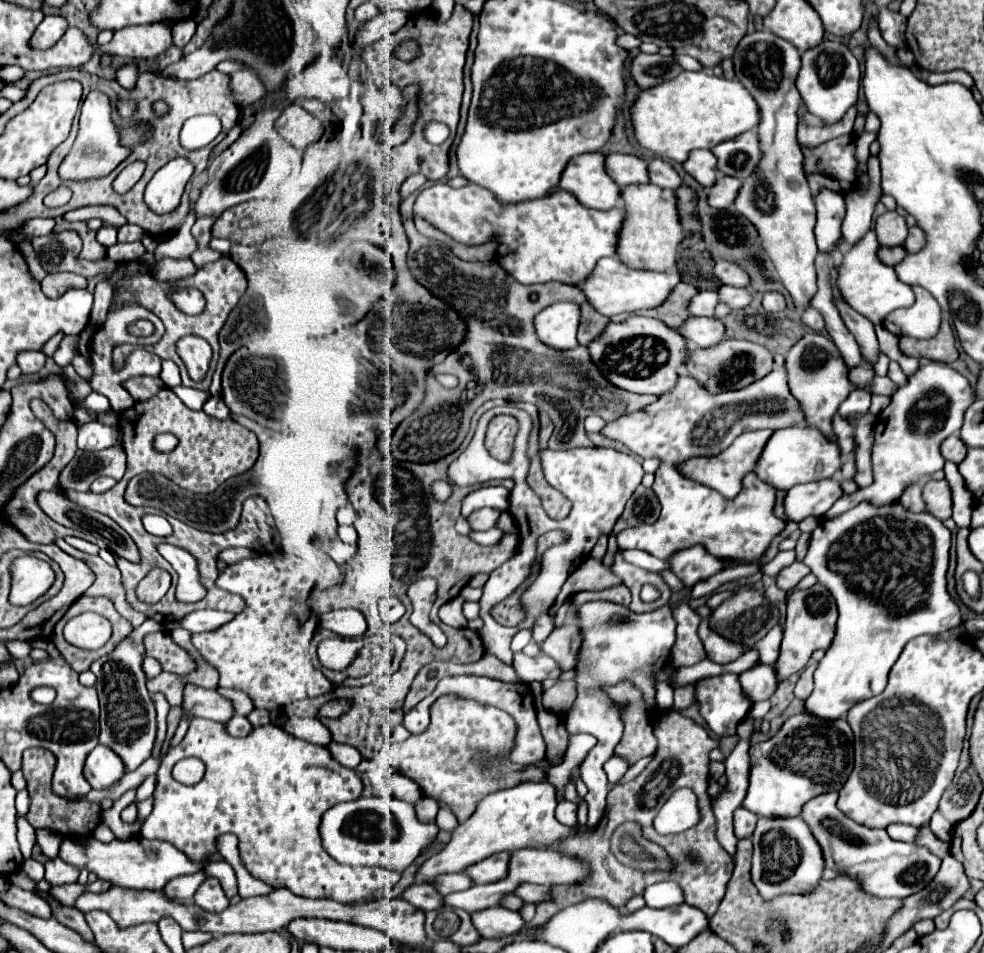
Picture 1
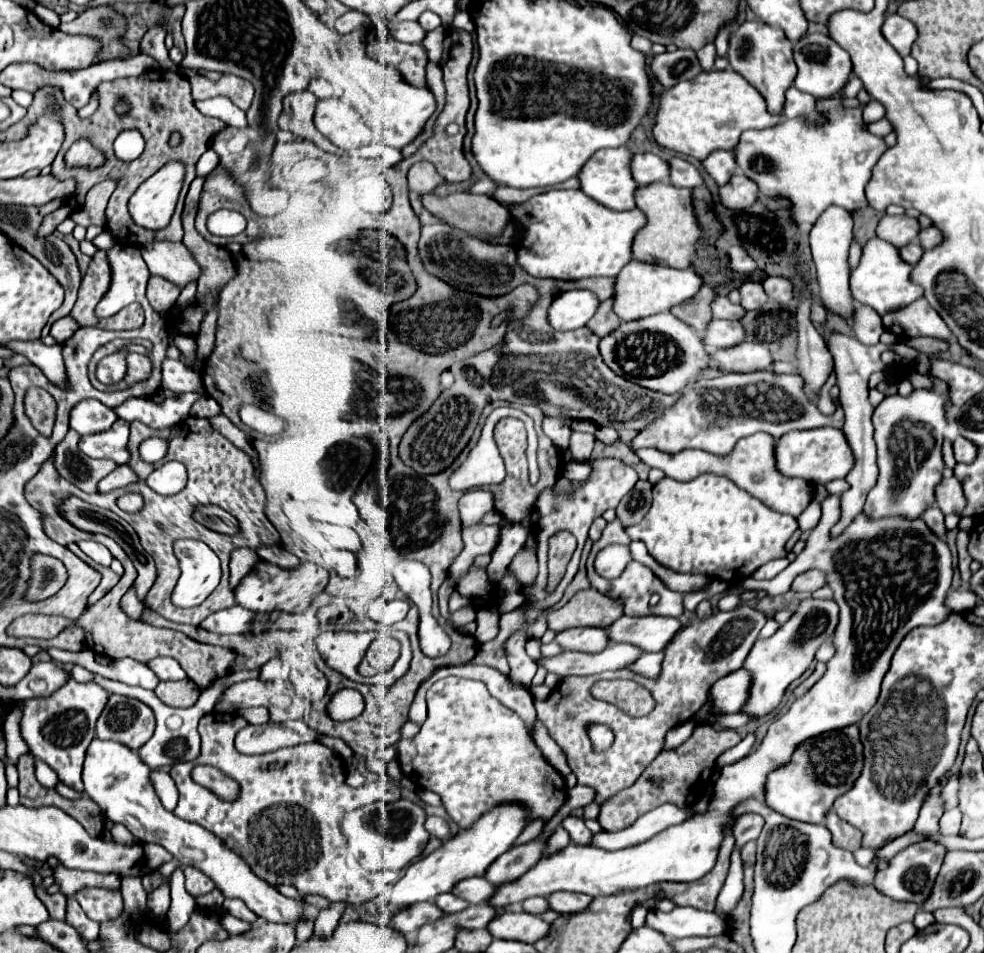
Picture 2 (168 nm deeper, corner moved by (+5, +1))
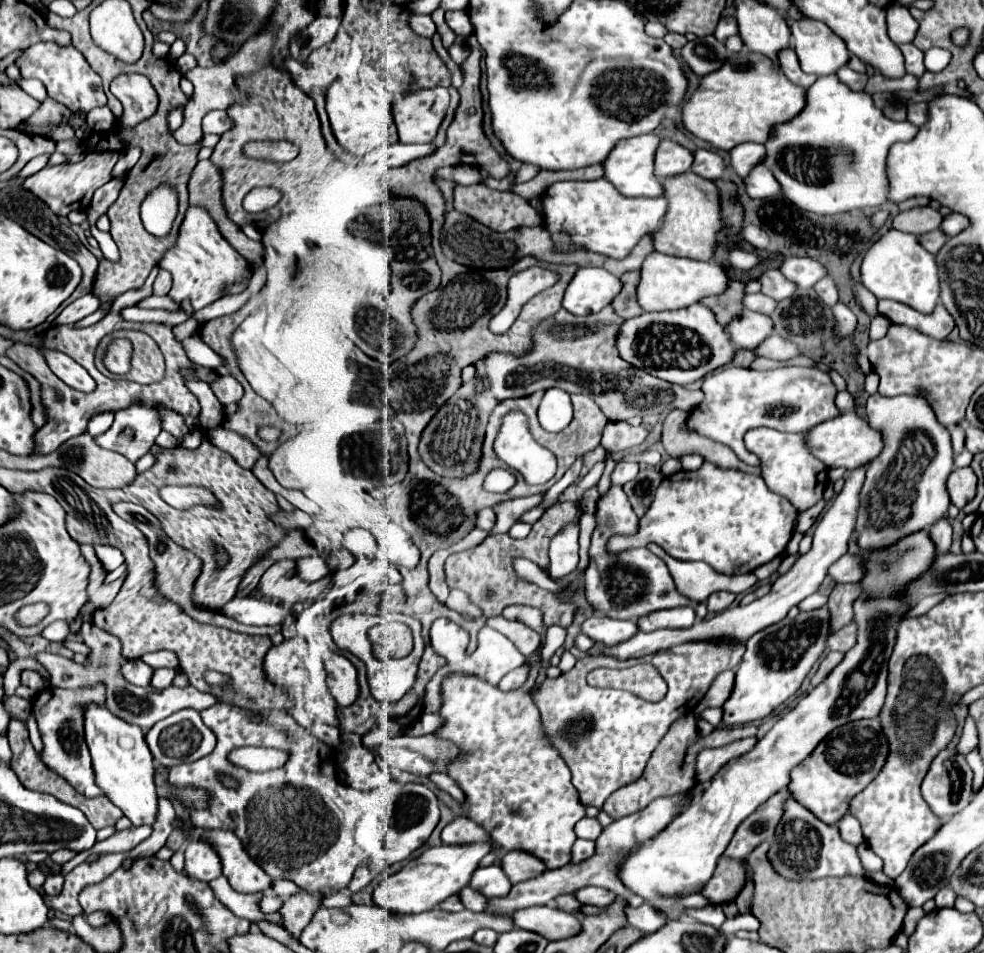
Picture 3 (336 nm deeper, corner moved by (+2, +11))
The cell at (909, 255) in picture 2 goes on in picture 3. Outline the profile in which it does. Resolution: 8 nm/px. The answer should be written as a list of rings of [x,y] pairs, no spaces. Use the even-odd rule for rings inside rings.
[[[935,229],[935,231],[929,231],[929,233],[921,235],[921,237],[919,237],[919,243],[921,243],[929,253],[935,255],[935,253],[943,247],[943,243],[945,243],[945,235],[943,235],[943,231]]]

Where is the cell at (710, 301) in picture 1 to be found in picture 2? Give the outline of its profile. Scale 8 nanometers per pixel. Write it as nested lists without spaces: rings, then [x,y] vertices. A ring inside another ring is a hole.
[[[716,297],[712,303],[712,311],[718,319],[742,319],[746,315],[746,309],[742,305],[730,303],[728,297]]]

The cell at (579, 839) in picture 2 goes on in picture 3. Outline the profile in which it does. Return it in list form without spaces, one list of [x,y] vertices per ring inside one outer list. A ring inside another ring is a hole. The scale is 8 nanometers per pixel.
[[[583,817],[577,825],[575,825],[575,833],[577,837],[581,839],[597,839],[599,833],[601,833],[601,823],[597,819],[591,819],[591,817]]]

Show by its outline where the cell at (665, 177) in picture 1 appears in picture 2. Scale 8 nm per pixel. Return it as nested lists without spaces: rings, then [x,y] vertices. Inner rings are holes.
[[[674,157],[670,161],[670,167],[672,167],[672,173],[670,173],[670,183],[676,185],[676,187],[688,187],[688,189],[694,189],[698,185],[704,183],[700,171],[688,163],[686,159],[680,159],[680,157]]]

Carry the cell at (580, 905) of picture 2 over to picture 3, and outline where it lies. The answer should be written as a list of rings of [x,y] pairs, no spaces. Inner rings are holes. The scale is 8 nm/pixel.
[[[585,887],[585,889],[575,891],[573,895],[579,903],[587,903],[587,905],[595,905],[595,907],[605,907],[615,899],[615,895],[603,887]]]

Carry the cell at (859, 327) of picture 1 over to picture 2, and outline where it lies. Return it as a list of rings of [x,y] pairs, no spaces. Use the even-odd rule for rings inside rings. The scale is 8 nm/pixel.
[[[830,207],[828,211],[824,211],[810,231],[810,247],[812,247],[816,279],[820,285],[820,297],[824,301],[824,307],[846,319],[850,319],[854,311],[854,299],[848,287],[848,247],[852,239],[854,239],[852,217],[842,207]]]

